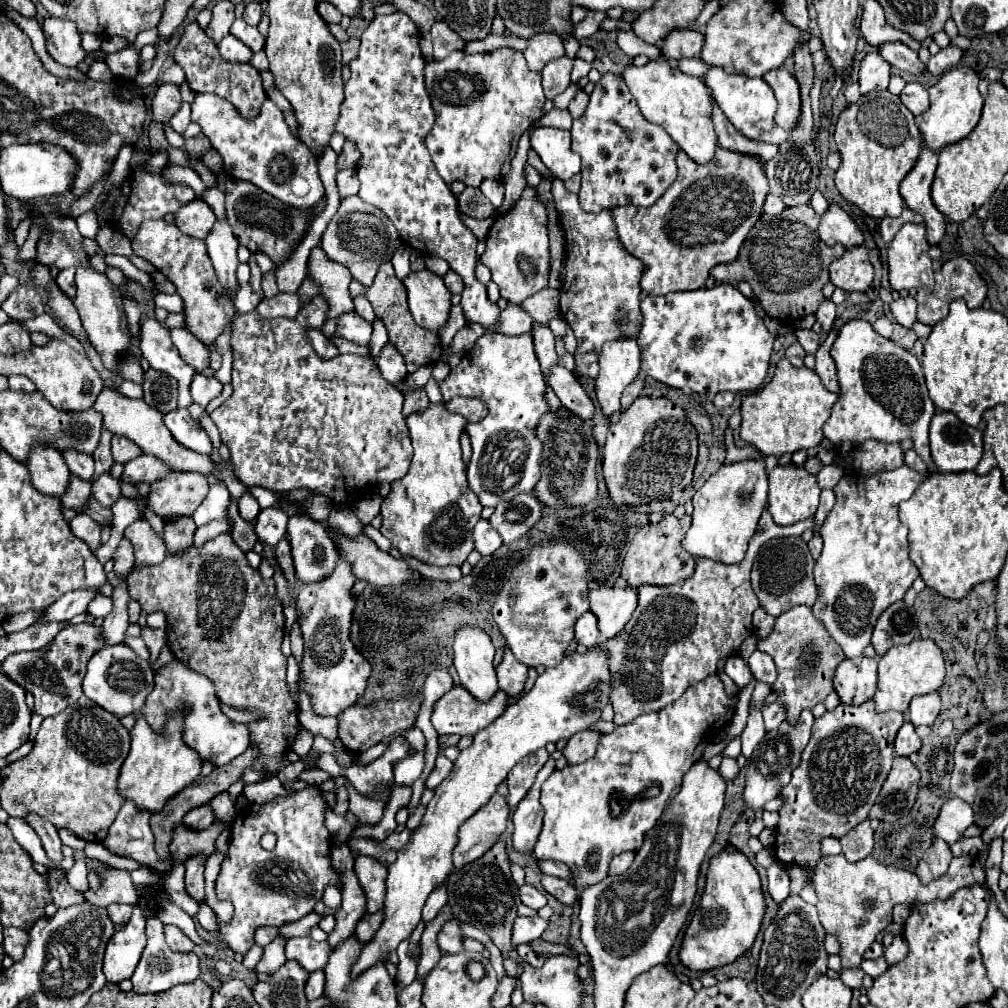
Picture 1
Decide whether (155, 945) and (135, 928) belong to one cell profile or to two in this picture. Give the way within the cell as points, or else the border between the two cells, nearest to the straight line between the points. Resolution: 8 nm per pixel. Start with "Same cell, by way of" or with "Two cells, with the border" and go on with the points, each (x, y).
Two cells, with the border (130, 979), (132, 978), (133, 972), (136, 970), (137, 964), (139, 963), (140, 957), (142, 956), (142, 951), (146, 946), (147, 919)

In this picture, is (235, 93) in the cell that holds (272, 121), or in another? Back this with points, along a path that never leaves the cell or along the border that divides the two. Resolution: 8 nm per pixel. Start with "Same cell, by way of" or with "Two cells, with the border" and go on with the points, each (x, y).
Two cells, with the border (196, 94), (215, 93), (218, 97), (222, 97), (222, 99), (232, 103), (240, 112), (240, 115), (246, 119), (256, 118), (264, 101), (267, 100)

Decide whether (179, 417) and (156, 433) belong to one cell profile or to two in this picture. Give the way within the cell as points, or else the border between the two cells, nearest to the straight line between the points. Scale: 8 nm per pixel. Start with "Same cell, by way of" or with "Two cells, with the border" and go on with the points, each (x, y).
Two cells, with the border (164, 414), (166, 427), (181, 446), (187, 447), (196, 453), (208, 455)

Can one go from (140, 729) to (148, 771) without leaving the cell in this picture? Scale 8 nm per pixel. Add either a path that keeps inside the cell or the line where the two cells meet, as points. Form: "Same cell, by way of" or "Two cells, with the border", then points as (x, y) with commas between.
Same cell, by way of (149, 751)

